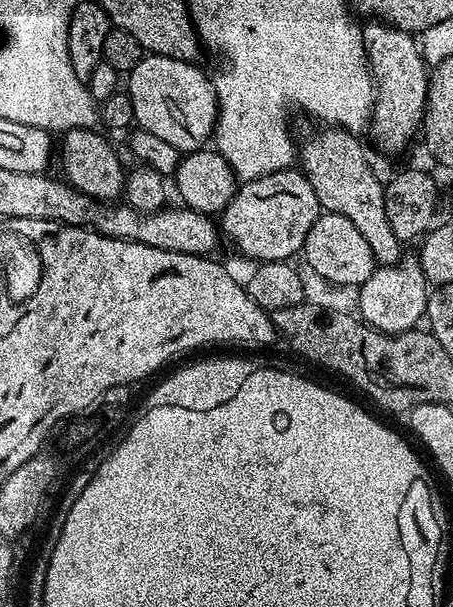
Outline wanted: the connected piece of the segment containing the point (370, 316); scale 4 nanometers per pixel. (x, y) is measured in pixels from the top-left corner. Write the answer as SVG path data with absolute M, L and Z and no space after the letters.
M403 257L397 263L376 266L374 273L359 284L357 294L359 319L386 335L396 336L403 331L418 328L427 314L429 284L418 258L415 257Z

